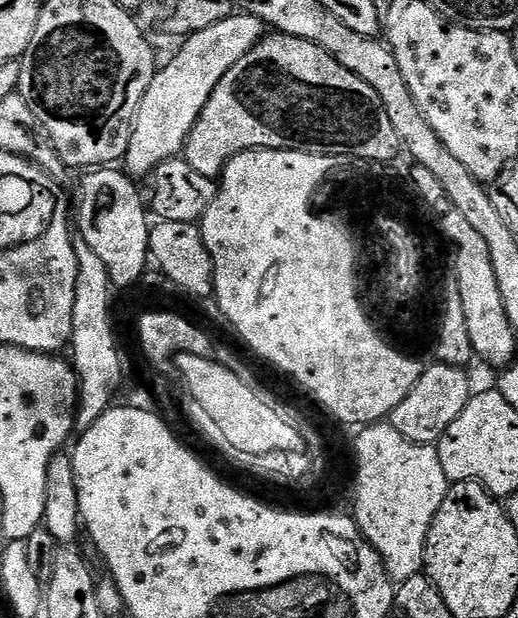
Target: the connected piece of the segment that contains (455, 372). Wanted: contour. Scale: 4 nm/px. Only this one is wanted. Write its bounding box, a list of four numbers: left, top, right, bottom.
[388,362,472,444]

